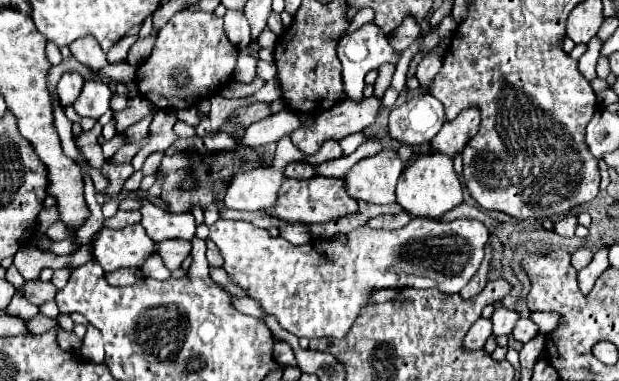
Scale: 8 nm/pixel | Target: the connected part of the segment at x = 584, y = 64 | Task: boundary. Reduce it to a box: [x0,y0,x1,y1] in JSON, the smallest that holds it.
[579,37,603,81]

